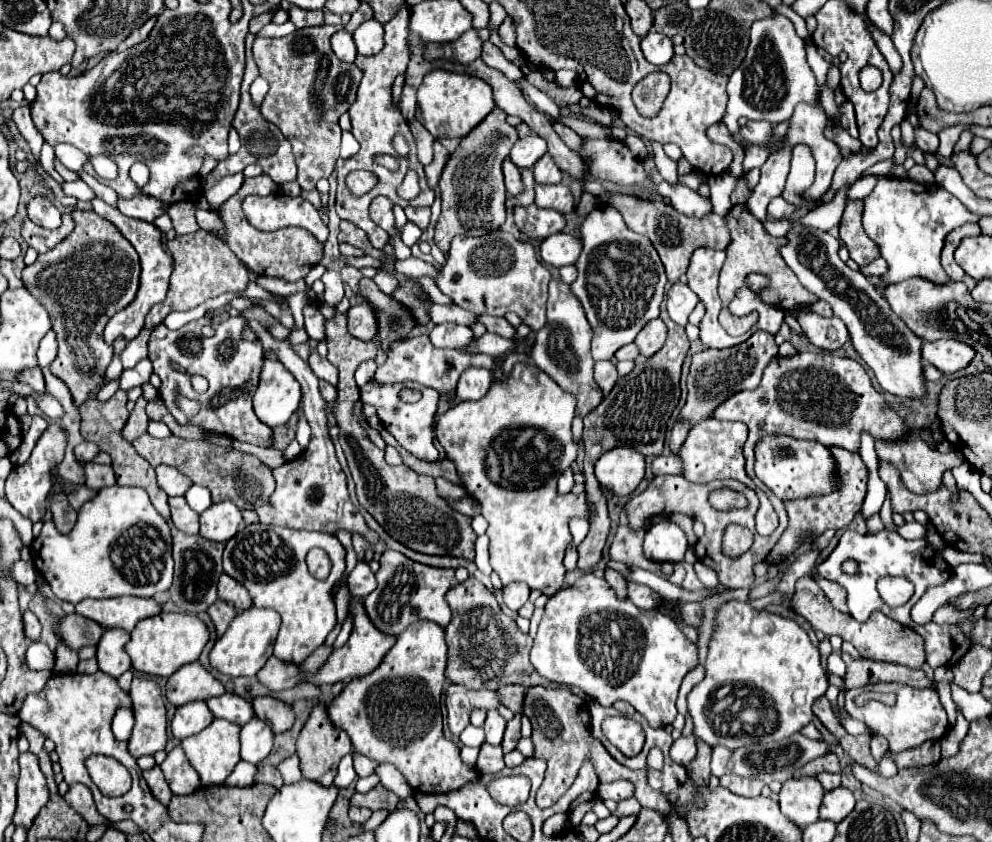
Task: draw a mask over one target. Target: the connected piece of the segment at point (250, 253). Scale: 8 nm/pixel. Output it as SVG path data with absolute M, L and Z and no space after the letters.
M262 174L256 178L246 178L242 188L238 190L238 194L234 194L218 210L218 214L222 216L222 220L226 222L226 228L228 228L226 244L246 266L250 266L260 276L278 276L278 278L286 278L290 282L306 278L310 268L320 262L324 246L318 244L310 234L302 232L302 228L300 230L298 228L282 228L276 232L262 232L262 230L254 228L242 212L242 200L248 194L270 194L270 192L276 192L276 184L272 182L270 176Z

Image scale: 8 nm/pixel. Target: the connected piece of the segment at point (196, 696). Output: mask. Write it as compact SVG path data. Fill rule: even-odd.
M190 662L178 668L166 684L166 698L174 706L182 706L194 700L208 700L222 694L224 686L220 680L216 680L200 662Z

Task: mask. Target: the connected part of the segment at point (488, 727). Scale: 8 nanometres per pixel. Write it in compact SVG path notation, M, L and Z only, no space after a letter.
M496 708L488 710L488 718L484 722L484 732L486 732L486 742L498 746L502 742L502 734L506 728L506 720L498 714Z

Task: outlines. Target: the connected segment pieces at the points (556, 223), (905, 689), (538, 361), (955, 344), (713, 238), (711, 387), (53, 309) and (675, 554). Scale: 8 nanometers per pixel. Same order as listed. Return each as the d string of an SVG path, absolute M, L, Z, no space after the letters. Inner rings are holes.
M536 204L516 206L514 222L518 224L520 232L524 232L530 240L544 240L552 234L562 232L566 226L564 214L556 210L542 210Z
M876 684L876 686L866 686L858 690L848 690L846 692L846 710L852 718L862 720L874 734L882 734L890 742L890 752L902 752L906 748L914 748L926 740L938 740L946 734L948 730L948 718L946 712L938 700L936 690L932 688L912 688L912 686L902 686L902 684ZM862 692L892 692L896 694L896 704L884 706L876 700L868 700L864 706L856 706L854 698Z
M552 278L548 296L548 322L542 330L536 332L536 342L530 352L530 358L538 368L550 374L562 388L576 396L578 400L576 410L582 416L592 412L592 408L602 402L602 392L592 378L594 360L590 354L590 342L592 328L582 312L582 304L578 304L578 298L572 294L568 284L564 284L560 278Z
M958 340L924 342L922 346L922 358L944 374L954 374L966 368L974 360L974 356L976 356L974 348Z
M608 194L606 198L600 198L600 200L608 200L614 208L618 208L630 230L650 238L650 242L654 244L654 248L662 258L662 264L666 268L666 276L670 282L678 282L678 278L686 272L690 264L690 256L694 254L696 248L706 246L706 248L726 250L726 246L730 244L730 230L728 230L726 218L714 212L702 218L690 218L660 200L650 202L650 200L640 200L636 196L624 196L624 194Z
M762 330L754 332L746 342L734 348L704 350L694 354L688 374L688 400L680 412L680 420L688 422L690 426L696 426L700 420L710 418L712 412L718 408L718 404L722 404L730 396L742 390L758 388L764 368L776 354L778 354L778 344L774 342L774 336Z
M72 210L74 230L50 252L22 270L22 282L34 298L48 310L52 330L58 338L58 356L50 364L50 372L60 378L80 408L90 392L104 380L104 372L112 360L112 348L104 342L102 332L108 320L138 292L140 262L134 246L118 232L118 228L96 212Z
M662 520L646 532L644 552L656 562L682 562L686 550L688 540L684 530L670 520Z

